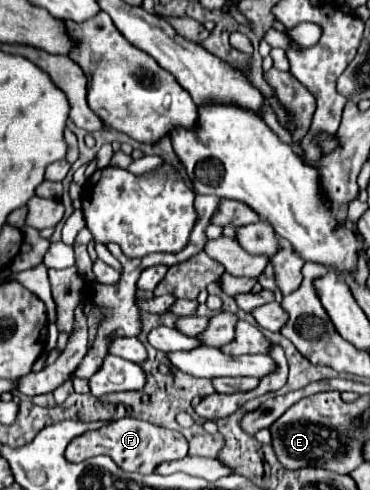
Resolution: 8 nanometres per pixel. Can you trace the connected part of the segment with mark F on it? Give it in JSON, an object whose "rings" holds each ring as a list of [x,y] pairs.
{"rings":[[[121,418],[115,420],[111,426],[95,430],[95,432],[85,432],[83,436],[77,436],[65,452],[65,458],[69,462],[83,462],[91,456],[99,456],[99,454],[107,454],[115,460],[115,464],[119,468],[123,468],[125,472],[139,472],[139,474],[151,474],[153,468],[157,468],[157,464],[165,462],[165,460],[177,460],[181,456],[187,454],[187,442],[185,436],[181,436],[179,432],[173,430],[157,430],[157,426],[143,422],[143,420],[135,420],[135,418]]]}

